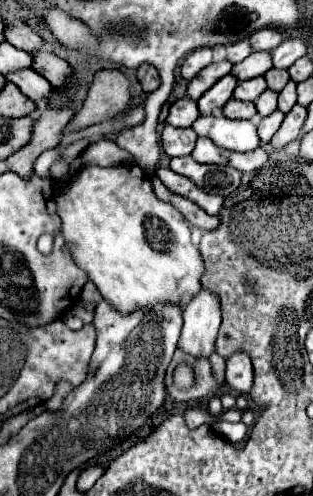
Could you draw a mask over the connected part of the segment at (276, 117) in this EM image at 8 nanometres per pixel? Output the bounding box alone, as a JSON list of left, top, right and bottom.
[259,110,285,144]

